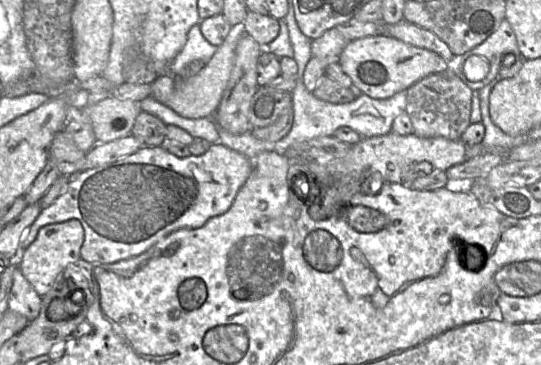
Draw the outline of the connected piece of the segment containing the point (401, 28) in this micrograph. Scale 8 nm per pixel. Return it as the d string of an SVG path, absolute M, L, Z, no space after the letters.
M406 20L383 25L383 34L419 48L432 50L439 54L449 65L455 60L456 56L451 52L449 46L437 35Z

